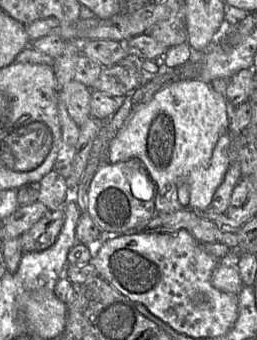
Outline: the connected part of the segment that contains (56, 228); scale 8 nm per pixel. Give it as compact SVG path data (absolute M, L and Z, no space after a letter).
M50 211L19 237L23 253L43 251L52 246L65 222L65 211Z

